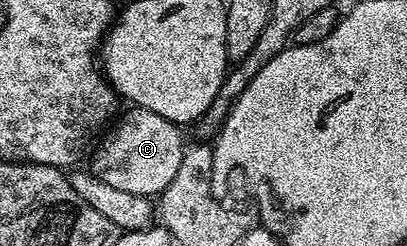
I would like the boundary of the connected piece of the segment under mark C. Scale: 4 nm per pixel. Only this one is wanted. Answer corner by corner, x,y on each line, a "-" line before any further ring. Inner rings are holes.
132,107
124,119
97,142
97,149
88,164
92,175
106,185
116,186
126,193
156,197
170,185
186,150
179,124
140,107

